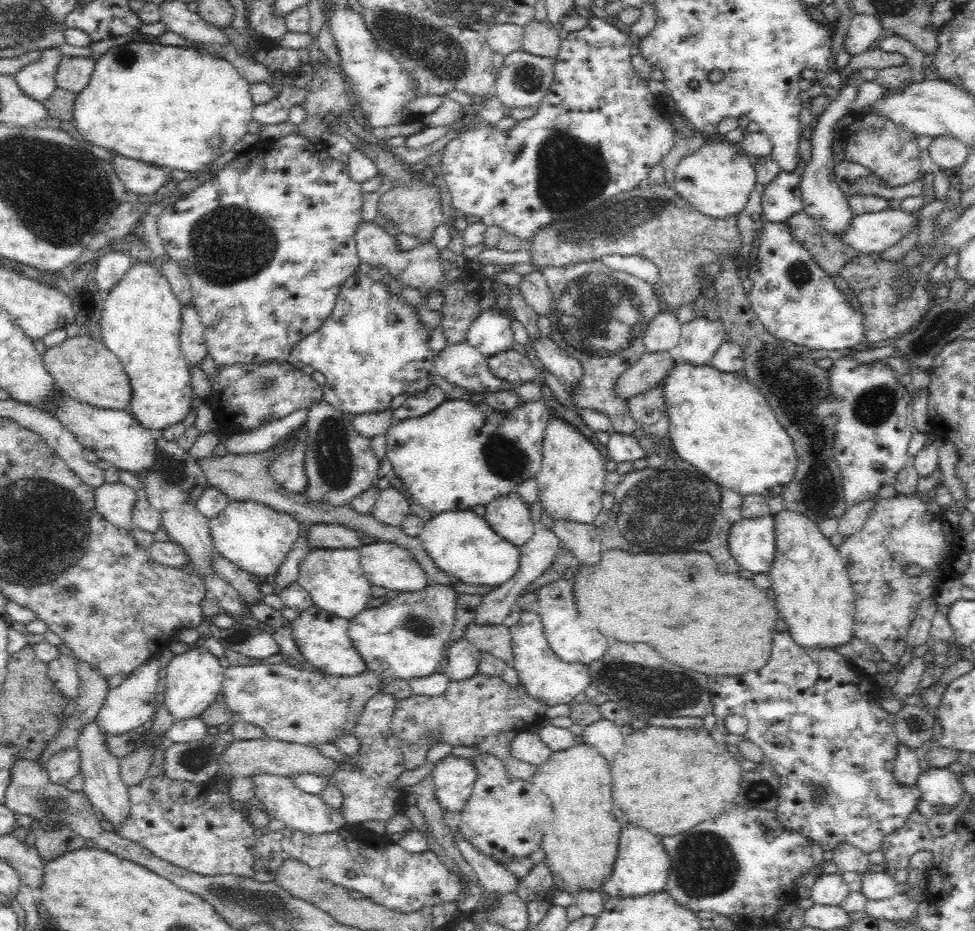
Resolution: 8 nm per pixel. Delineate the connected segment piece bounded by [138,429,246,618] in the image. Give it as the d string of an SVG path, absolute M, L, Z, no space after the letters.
M151 429L151 435L156 442L156 459L150 464L148 472L140 472L139 482L143 485L142 492L148 502L159 512L161 517L161 529L170 536L169 540L178 543L189 556L190 563L195 567L197 575L203 580L206 587L205 596L218 601L221 612L230 616L244 616L242 604L237 590L228 585L226 581L218 578L212 569L212 539L210 538L209 520L200 515L196 508L198 497L210 484L204 471L201 469L189 451L184 451L176 441L166 440L161 431Z

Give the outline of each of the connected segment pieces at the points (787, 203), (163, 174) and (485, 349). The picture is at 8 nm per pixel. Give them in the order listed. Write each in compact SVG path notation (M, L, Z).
M780 171L766 184L760 205L764 220L772 223L782 223L798 210L803 210L800 172Z
M110 154L110 156L114 156L114 170L116 170L116 174L120 176L122 184L126 186L126 190L128 190L128 192L134 192L134 194L138 194L138 196L153 195L165 182L171 180L166 168L157 167L144 161L130 159L121 154Z
M490 307L473 320L465 341L488 360L495 354L512 348L514 339L510 322L509 314Z

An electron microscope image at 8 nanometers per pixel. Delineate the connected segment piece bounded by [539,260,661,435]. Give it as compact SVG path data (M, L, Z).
M601 260L578 262L560 268L540 267L539 271L544 275L550 289L550 304L546 314L550 323L548 336L556 346L578 359L583 370L581 382L566 390L572 404L578 409L594 410L608 416L612 421L612 432L637 434L637 427L628 413L626 401L615 396L614 386L622 372L647 353L644 344L645 331L649 321L661 312L658 302L660 297L656 297L654 286L627 272L613 270Z

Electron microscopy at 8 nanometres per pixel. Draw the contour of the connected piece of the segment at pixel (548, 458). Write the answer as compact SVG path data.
M552 414L544 429L542 461L534 478L543 510L554 521L574 521L593 524L602 507L605 492L607 459L602 457L593 442L577 428Z

